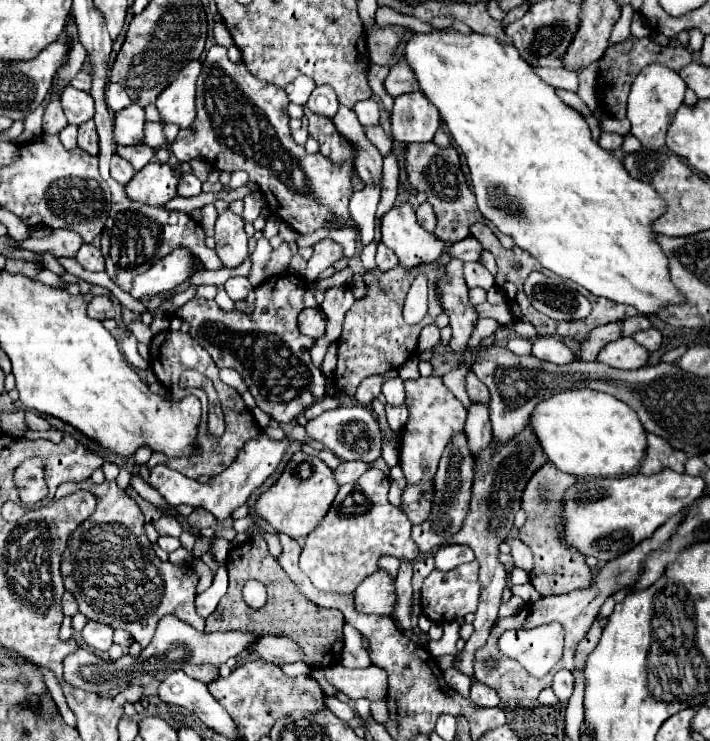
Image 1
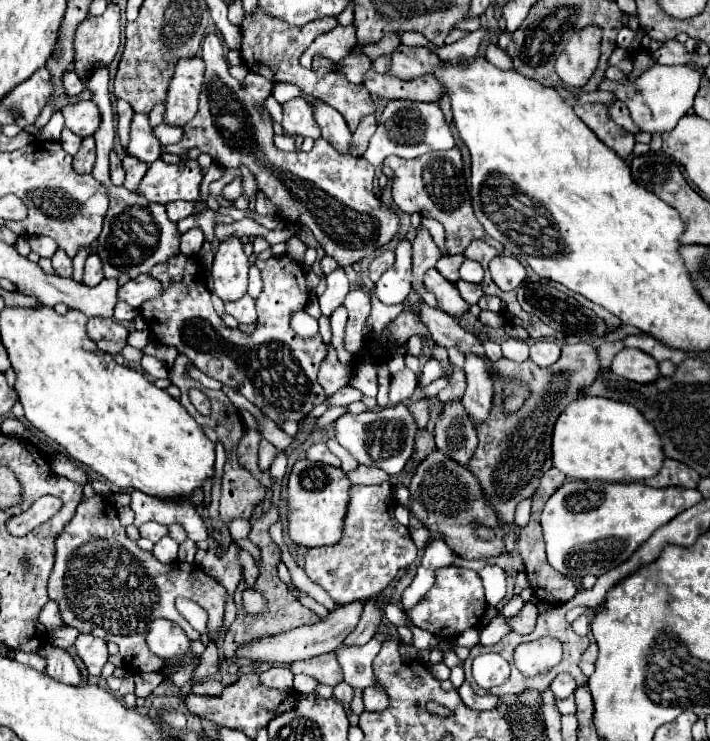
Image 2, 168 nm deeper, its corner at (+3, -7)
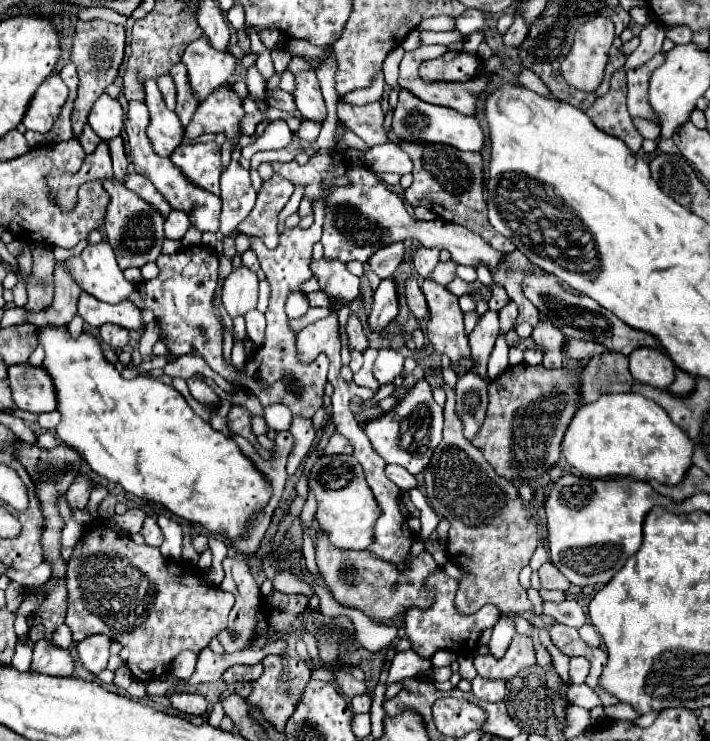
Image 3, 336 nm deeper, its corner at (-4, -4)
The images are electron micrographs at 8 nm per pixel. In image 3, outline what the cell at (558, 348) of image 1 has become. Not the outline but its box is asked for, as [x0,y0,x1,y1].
[531,322,565,368]

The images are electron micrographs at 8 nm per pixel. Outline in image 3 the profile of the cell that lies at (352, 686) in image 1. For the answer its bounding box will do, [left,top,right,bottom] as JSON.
[351,688,371,714]

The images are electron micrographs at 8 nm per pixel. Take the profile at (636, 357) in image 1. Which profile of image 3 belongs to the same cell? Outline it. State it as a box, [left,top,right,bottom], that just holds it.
[629,348,675,388]

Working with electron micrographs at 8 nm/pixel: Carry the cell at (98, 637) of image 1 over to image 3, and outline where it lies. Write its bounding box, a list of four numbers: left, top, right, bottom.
[77,634,111,674]

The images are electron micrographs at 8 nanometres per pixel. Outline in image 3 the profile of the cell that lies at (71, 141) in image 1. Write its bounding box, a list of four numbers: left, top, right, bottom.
[77,124,101,154]

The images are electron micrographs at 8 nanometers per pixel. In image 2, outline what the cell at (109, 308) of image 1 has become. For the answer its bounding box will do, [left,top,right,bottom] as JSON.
[88,317,128,355]

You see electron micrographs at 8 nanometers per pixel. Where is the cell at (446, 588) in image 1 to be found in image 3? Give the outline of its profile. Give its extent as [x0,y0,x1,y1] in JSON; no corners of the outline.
[405,566,501,658]

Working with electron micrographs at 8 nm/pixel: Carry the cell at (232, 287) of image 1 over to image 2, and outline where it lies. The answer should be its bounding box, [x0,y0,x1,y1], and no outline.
[226,295,256,323]

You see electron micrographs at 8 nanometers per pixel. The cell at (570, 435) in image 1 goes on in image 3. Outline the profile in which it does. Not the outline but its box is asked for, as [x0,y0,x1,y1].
[563,394,693,484]

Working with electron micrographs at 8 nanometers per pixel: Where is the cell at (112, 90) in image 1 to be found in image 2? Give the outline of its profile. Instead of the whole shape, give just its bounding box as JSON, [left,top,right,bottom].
[116,101,134,151]

